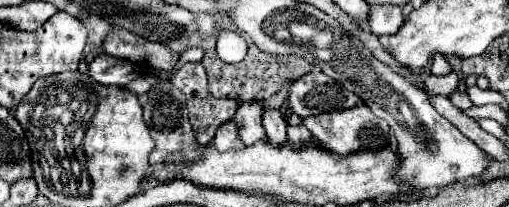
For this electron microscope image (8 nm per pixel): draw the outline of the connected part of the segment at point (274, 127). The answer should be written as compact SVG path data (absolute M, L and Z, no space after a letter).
M264 108L262 122L264 122L264 128L268 132L268 140L272 144L284 144L288 140L286 138L286 120L284 120L284 116L278 110Z

